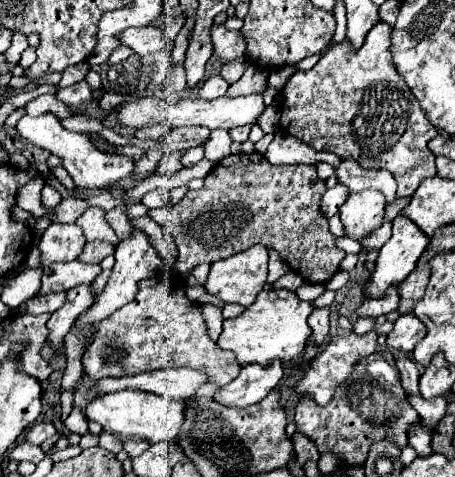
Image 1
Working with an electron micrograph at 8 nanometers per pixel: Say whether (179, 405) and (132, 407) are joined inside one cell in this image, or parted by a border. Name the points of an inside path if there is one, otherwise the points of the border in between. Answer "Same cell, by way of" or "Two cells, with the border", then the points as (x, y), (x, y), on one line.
Same cell, by way of (165, 417), (136, 417)

